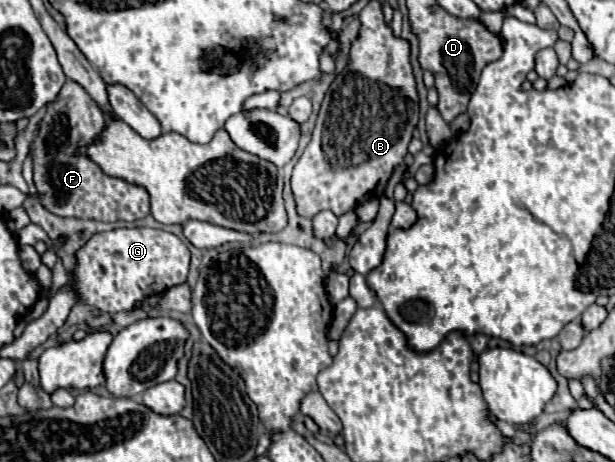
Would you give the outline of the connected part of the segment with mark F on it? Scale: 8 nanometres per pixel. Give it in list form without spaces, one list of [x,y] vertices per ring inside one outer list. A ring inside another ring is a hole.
[[[67,80],[55,102],[45,108],[39,132],[31,144],[33,158],[33,184],[39,194],[39,204],[61,218],[83,218],[83,220],[139,220],[149,214],[149,194],[137,184],[109,176],[87,156],[89,144],[105,130],[105,116],[89,94]]]

